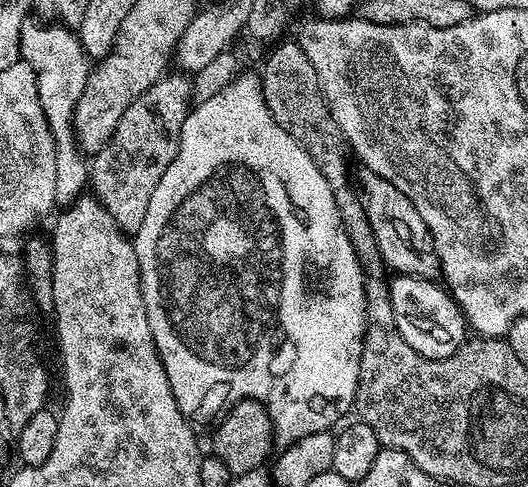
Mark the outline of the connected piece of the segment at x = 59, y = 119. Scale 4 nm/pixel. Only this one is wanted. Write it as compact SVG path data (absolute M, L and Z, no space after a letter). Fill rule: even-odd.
M40 17L25 19L20 34L20 57L36 74L38 101L42 101L42 113L46 113L50 137L54 137L54 197L57 204L67 205L90 183L90 167L76 142L74 129L74 109L78 105L78 97L82 97L82 89L86 89L90 60L80 43L79 34L73 28Z

